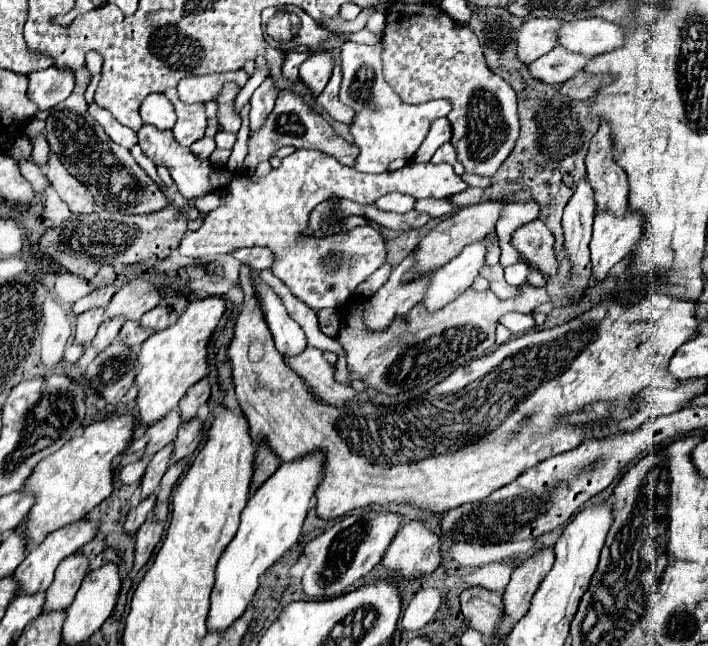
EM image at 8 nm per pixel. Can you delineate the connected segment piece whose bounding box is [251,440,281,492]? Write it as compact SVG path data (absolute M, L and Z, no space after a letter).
M263 440L257 448L257 456L255 456L255 474L251 480L251 492L255 488L259 488L259 484L263 484L263 480L267 480L277 468L279 468L279 456L271 450L271 446Z

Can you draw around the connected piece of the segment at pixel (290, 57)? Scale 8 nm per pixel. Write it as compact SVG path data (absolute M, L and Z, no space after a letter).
M287 52L285 60L283 60L283 68L281 68L283 78L287 78L289 82L297 82L297 78L299 78L299 66L309 56L311 56L311 52Z

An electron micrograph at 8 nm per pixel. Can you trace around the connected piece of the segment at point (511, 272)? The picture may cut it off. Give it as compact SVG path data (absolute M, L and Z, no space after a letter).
M519 262L519 264L513 264L513 266L507 268L505 280L507 280L509 284L521 284L521 282L525 282L527 274L529 274L529 266L523 264L523 262Z

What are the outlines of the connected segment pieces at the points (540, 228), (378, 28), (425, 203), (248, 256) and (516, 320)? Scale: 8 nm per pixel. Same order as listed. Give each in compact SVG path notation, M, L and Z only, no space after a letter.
M533 220L533 222L517 228L511 236L513 248L521 256L525 256L533 264L537 264L537 268L547 272L549 276L555 276L557 268L559 268L559 262L557 262L555 250L553 250L555 248L553 240L555 240L555 236L543 224L543 220Z
M373 14L373 16L367 20L365 28L367 28L367 30L371 30L377 38L383 38L385 24L387 24L387 16L385 16L385 14Z
M417 200L415 202L415 210L417 212L425 212L429 216L445 216L451 214L455 210L455 206L451 206L447 200Z
M237 248L235 252L231 252L233 258L241 260L243 264L251 266L253 270L261 270L261 268L271 268L273 262L273 254L269 248Z
M511 312L511 314L505 314L501 318L501 322L509 328L511 334L523 334L531 328L535 328L535 320L531 314L517 314L517 312Z

